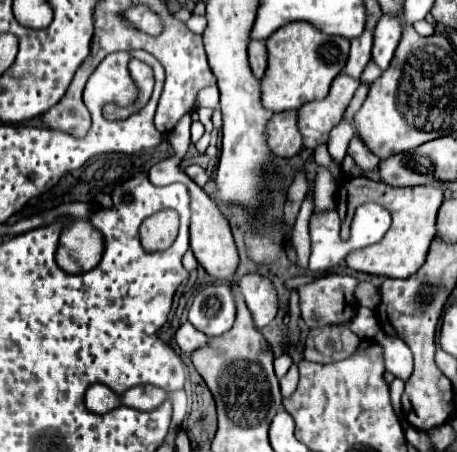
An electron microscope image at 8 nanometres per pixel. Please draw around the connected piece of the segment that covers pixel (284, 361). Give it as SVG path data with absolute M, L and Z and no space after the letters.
M283 354L283 356L275 358L275 374L277 374L277 378L283 378L291 364L293 364L293 360L291 360L289 354Z

